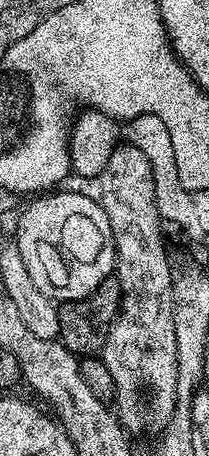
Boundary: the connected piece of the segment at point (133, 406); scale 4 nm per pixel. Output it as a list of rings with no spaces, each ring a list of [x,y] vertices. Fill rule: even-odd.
[[[122,142],[111,152],[108,166],[104,166],[100,177],[102,196],[100,203],[104,214],[108,214],[108,226],[114,239],[114,259],[118,285],[122,291],[122,306],[118,319],[106,335],[100,358],[108,366],[108,374],[114,383],[112,408],[127,433],[161,433],[169,424],[179,405],[178,371],[176,370],[176,326],[174,325],[174,278],[170,272],[170,260],[162,242],[160,217],[156,210],[154,179],[150,160],[144,158],[136,146]]]

